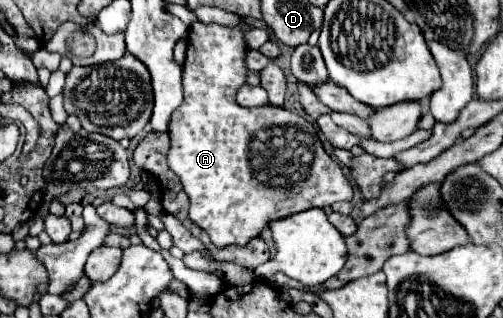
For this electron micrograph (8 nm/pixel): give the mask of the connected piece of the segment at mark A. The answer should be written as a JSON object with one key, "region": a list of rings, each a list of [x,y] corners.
{"region":[[[201,22],[189,28],[187,58],[183,64],[185,100],[173,112],[169,122],[169,168],[181,178],[191,200],[189,218],[201,226],[219,248],[231,244],[247,246],[253,238],[259,238],[273,220],[293,216],[309,208],[329,208],[339,200],[353,198],[349,180],[343,176],[343,170],[335,164],[335,160],[323,150],[317,130],[309,120],[285,108],[241,108],[233,100],[237,88],[247,78],[245,54],[249,50],[243,40],[245,30],[249,30],[247,24],[241,24],[241,28],[221,28],[219,24]]]}

